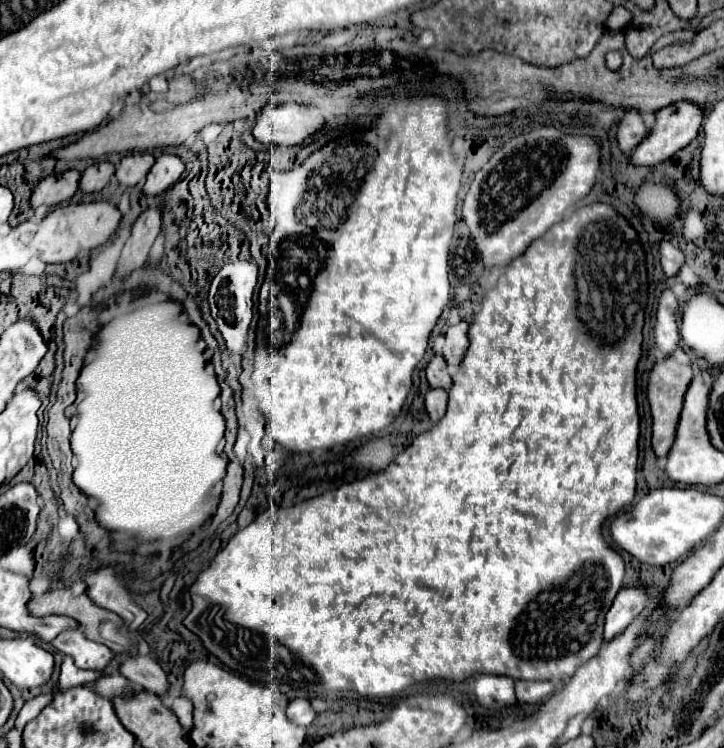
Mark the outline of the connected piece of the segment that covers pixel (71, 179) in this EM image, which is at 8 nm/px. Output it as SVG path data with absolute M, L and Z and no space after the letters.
M66 171L66 173L54 173L44 177L32 191L30 207L36 209L38 205L58 205L66 199L70 199L78 189L78 171Z

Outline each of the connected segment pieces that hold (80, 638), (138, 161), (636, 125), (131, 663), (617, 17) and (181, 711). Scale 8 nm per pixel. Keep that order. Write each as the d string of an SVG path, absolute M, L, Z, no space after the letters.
M68 629L66 633L60 633L50 645L56 651L72 657L80 669L102 671L112 659L112 651L106 645L86 639L80 629Z
M128 155L120 161L120 165L116 167L116 179L120 185L124 187L136 187L152 169L154 165L154 157L152 155Z
M628 111L620 123L618 123L618 131L616 131L616 141L622 153L630 153L646 135L648 127L644 125L642 117L636 111Z
M138 655L138 657L124 659L120 665L120 675L124 675L132 685L142 687L156 695L164 695L168 689L166 673L160 669L156 659L150 655Z
M614 7L614 11L610 13L606 25L628 25L632 21L632 13L626 7Z
M176 697L170 705L172 713L178 717L178 723L182 725L182 729L190 729L192 727L192 705L186 697Z

